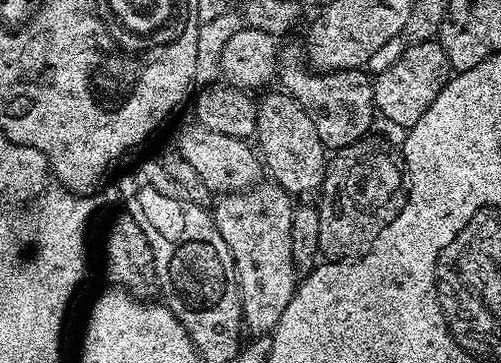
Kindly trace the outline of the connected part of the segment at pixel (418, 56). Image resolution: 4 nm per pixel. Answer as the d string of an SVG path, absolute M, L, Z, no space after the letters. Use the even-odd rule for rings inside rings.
M437 41L430 43L413 43L404 46L404 51L373 79L375 89L375 109L395 127L410 129L421 121L421 117L437 101L437 93L445 89L447 80L453 74L449 57L445 57L445 49Z

